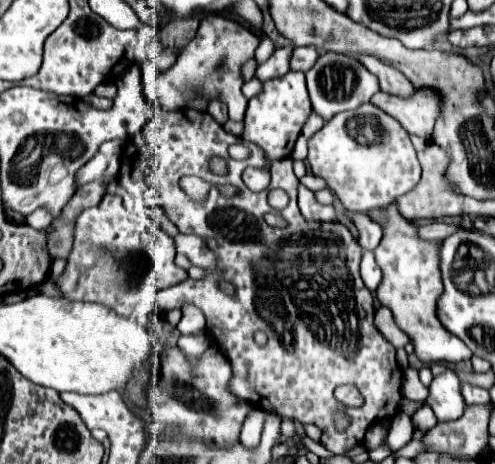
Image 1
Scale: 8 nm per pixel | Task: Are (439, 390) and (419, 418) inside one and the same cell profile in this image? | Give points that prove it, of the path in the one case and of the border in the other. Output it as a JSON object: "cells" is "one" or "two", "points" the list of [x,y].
{"cells":"two","points":[[425,404],[428,404],[432,408],[432,411],[436,414],[436,417],[438,418],[439,422]]}

